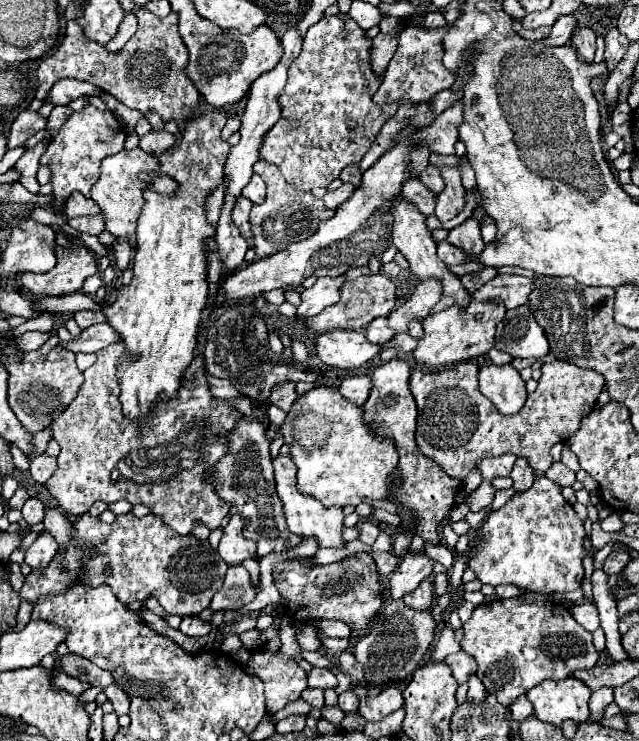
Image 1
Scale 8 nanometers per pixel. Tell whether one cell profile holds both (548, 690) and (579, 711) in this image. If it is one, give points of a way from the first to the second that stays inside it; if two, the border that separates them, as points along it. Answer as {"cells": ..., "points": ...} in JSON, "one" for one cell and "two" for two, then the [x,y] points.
{"cells":"one","points":[[560,706]]}

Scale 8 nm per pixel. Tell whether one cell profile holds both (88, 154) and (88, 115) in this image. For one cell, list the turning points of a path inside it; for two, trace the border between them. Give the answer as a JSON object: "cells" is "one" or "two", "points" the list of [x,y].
{"cells":"one","points":[[86,136]]}

